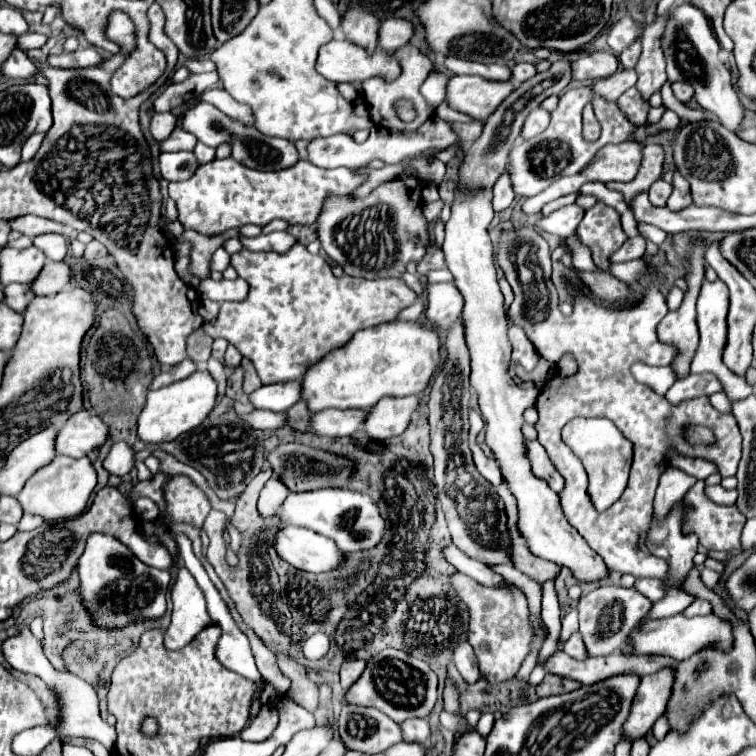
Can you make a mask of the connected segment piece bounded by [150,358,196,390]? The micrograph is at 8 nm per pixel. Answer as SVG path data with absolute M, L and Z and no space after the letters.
M186 358L186 360L182 360L182 364L172 366L172 368L160 372L160 374L150 382L150 390L158 390L158 388L168 386L168 384L172 384L172 382L184 380L184 378L188 378L192 372L196 372L196 364Z

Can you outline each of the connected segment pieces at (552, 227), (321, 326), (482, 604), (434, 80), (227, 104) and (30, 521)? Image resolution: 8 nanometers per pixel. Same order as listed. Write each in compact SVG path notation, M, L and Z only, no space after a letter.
M570 204L570 206L564 206L564 208L552 212L550 216L544 216L538 222L538 226L544 232L568 238L568 236L574 234L574 228L580 224L582 216L584 216L584 208L578 206L578 204Z
M296 242L284 254L240 250L230 256L230 264L234 266L236 274L250 284L248 298L242 302L222 302L218 320L214 324L206 322L204 332L212 338L228 340L238 348L242 356L250 358L262 384L278 384L302 378L302 372L314 364L314 360L320 360L322 354L342 346L344 340L354 336L354 332L394 320L402 308L414 304L416 300L416 292L400 278L336 278L328 260L324 256L310 254L300 242Z
M460 572L452 576L452 586L470 608L468 642L476 652L482 676L486 676L490 682L510 680L520 670L520 664L528 654L532 640L532 630L528 626L526 596L514 586L510 590L482 586Z
M430 74L426 78L426 82L420 86L420 94L424 96L424 100L428 100L428 104L436 110L442 100L444 100L444 92L446 92L446 82L448 76L444 74Z
M224 88L206 90L206 92L202 94L202 100L214 104L214 106L220 108L222 112L226 112L228 116L234 116L234 118L250 124L250 108L246 108L244 104L238 104L234 98L230 98L230 94L228 94Z
M24 514L19 522L18 531L31 531L40 527L43 523L44 519L41 516Z

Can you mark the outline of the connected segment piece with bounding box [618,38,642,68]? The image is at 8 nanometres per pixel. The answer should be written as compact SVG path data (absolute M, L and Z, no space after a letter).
M638 38L632 46L628 46L626 50L622 50L622 54L618 56L622 66L624 68L634 68L636 62L638 62L638 56L640 56L640 50L642 50L642 38Z

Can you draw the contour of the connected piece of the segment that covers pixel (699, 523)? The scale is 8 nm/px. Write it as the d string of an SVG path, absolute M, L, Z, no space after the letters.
M698 481L684 496L684 500L692 506L692 510L686 516L684 532L696 532L700 538L700 544L706 550L722 550L732 552L740 550L740 538L746 518L738 512L736 506L718 506L714 504L704 492L704 481Z

